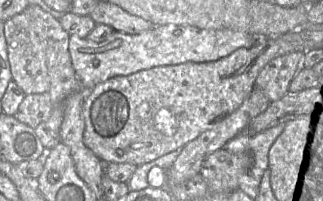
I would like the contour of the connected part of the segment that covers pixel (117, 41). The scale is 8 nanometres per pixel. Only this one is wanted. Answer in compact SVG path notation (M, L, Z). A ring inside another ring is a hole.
M164 25L153 26L136 35L115 31L100 43L70 35L69 54L81 88L90 91L98 84L116 76L128 76L158 66L212 62L230 55L239 48L252 47L255 43L256 37L243 31Z

